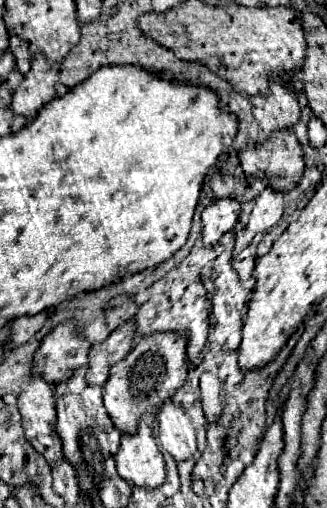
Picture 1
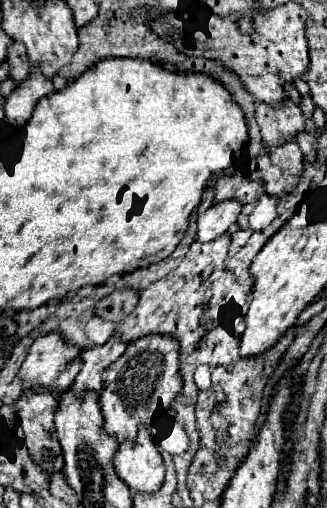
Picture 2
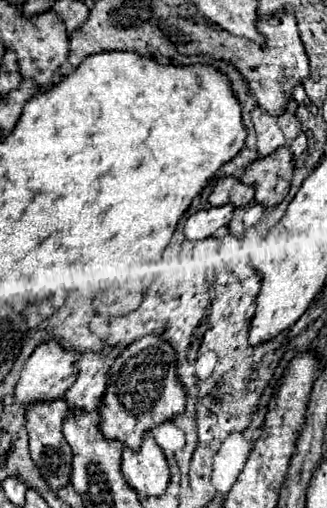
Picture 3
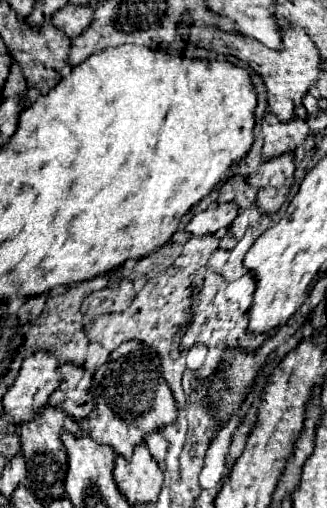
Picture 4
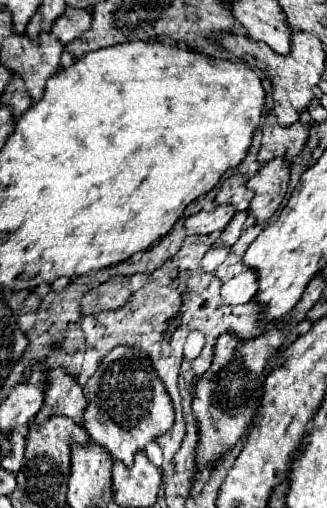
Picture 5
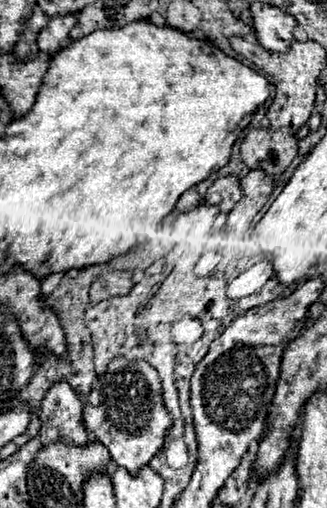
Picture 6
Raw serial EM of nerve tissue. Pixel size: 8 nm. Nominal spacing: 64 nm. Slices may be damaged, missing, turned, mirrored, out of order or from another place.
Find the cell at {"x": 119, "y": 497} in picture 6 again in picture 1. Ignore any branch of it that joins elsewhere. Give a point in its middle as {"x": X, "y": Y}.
{"x": 140, "y": 463}

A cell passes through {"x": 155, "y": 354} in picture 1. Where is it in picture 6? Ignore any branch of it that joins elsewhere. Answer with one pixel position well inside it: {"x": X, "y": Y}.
{"x": 124, "y": 411}

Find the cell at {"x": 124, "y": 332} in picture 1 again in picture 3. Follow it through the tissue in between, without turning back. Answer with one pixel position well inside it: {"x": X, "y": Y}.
{"x": 85, "y": 395}

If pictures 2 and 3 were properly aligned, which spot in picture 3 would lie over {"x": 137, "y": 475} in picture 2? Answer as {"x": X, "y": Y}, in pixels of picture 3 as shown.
{"x": 144, "y": 474}

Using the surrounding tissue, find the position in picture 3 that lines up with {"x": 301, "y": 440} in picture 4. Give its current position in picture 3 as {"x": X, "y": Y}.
{"x": 308, "y": 439}

